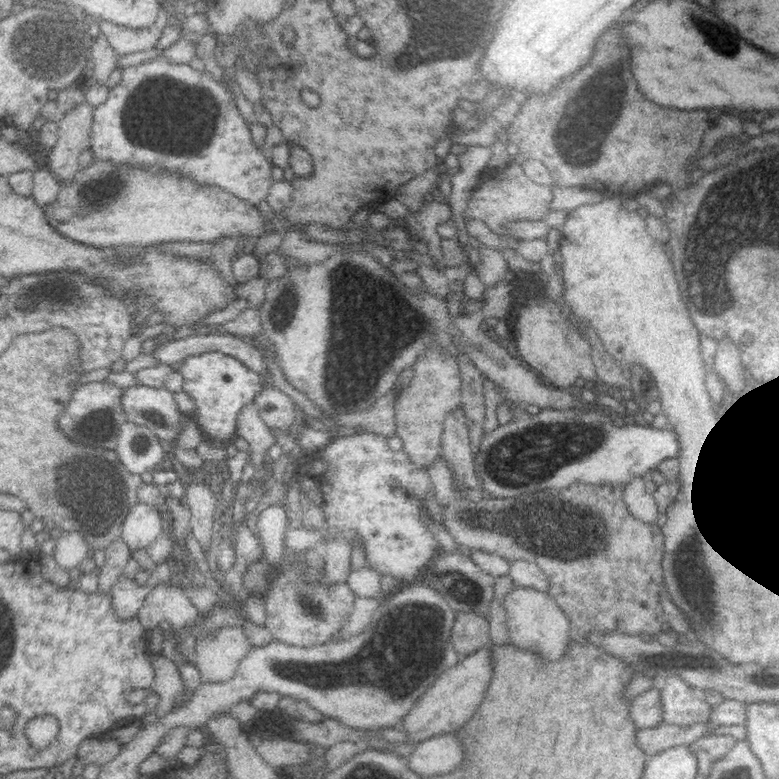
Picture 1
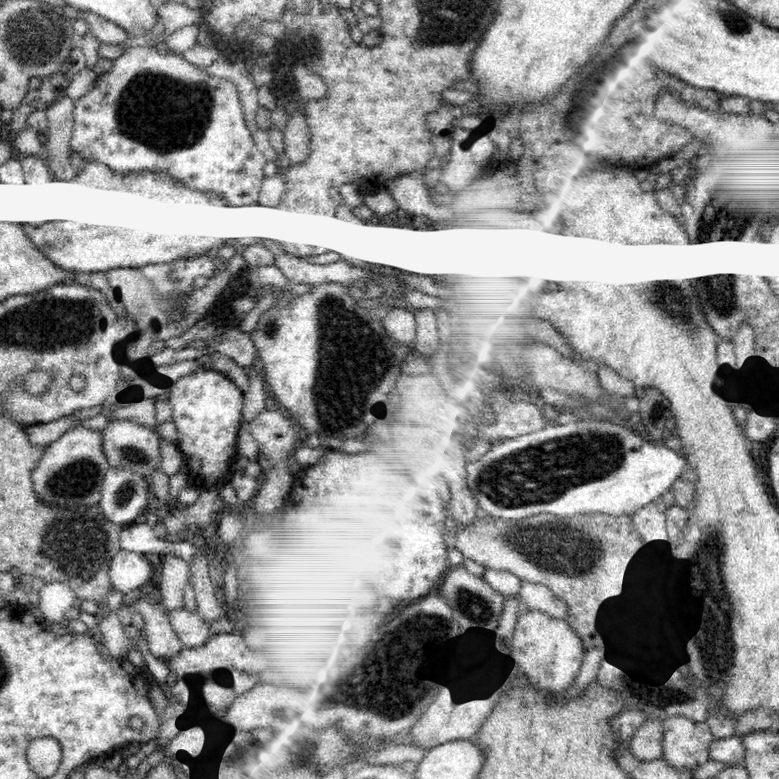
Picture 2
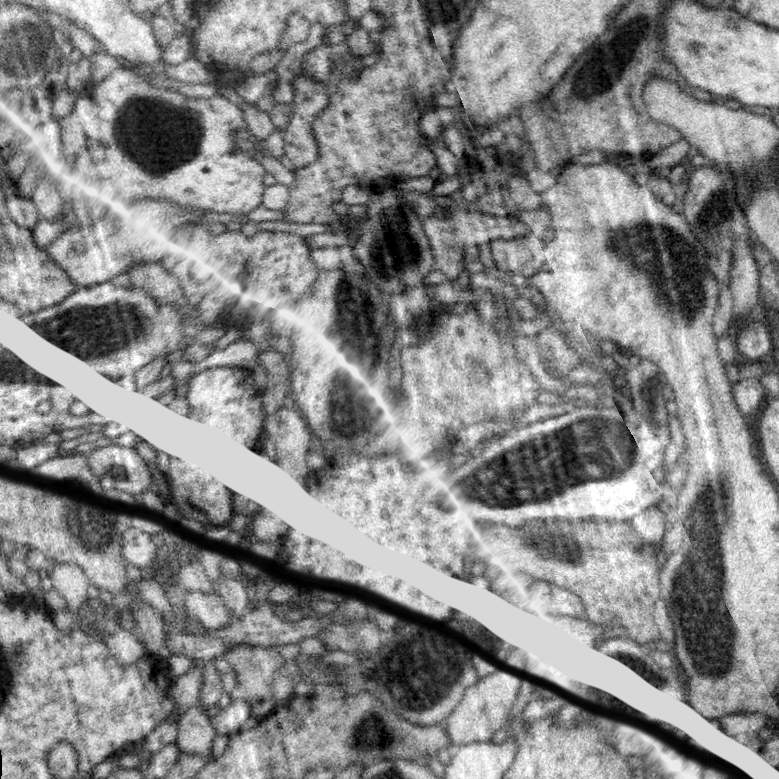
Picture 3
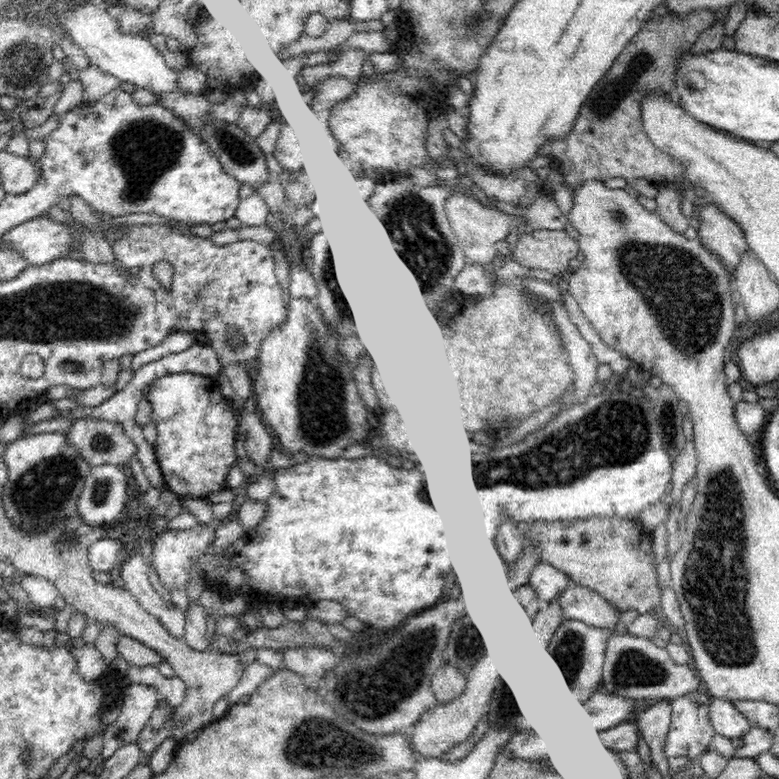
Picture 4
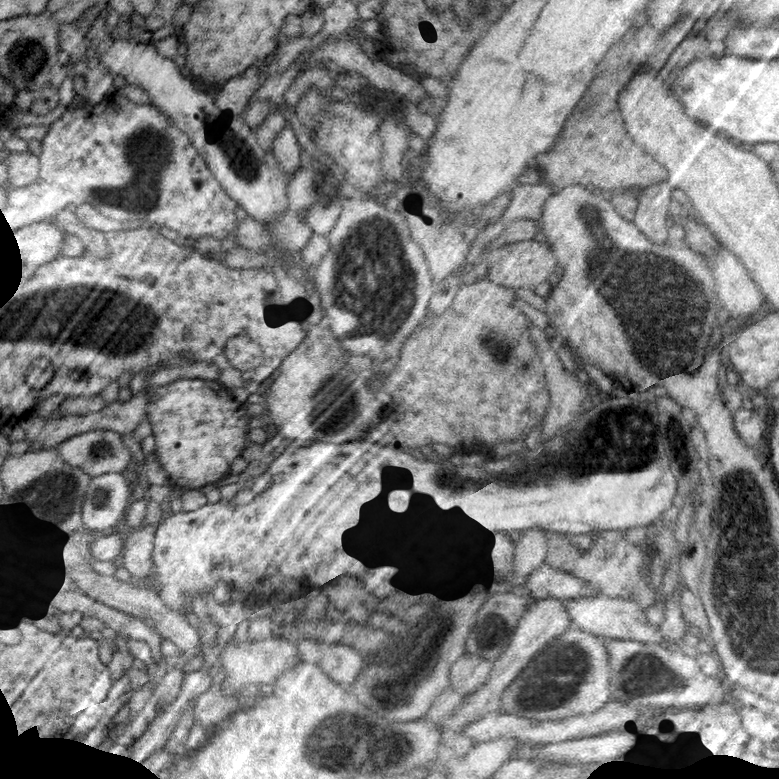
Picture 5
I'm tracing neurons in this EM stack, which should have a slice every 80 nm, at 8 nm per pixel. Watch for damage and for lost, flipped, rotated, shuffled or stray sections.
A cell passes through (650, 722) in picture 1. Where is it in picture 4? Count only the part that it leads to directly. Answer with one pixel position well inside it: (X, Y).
(654, 724)

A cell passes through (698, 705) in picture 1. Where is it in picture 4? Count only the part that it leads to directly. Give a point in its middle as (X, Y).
(690, 733)

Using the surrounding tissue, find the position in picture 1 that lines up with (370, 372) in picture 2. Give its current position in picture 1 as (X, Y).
(382, 350)

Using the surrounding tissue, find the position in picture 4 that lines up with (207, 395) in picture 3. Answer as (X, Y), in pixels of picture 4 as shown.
(174, 393)

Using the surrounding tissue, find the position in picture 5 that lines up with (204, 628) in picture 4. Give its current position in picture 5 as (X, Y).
(216, 612)

